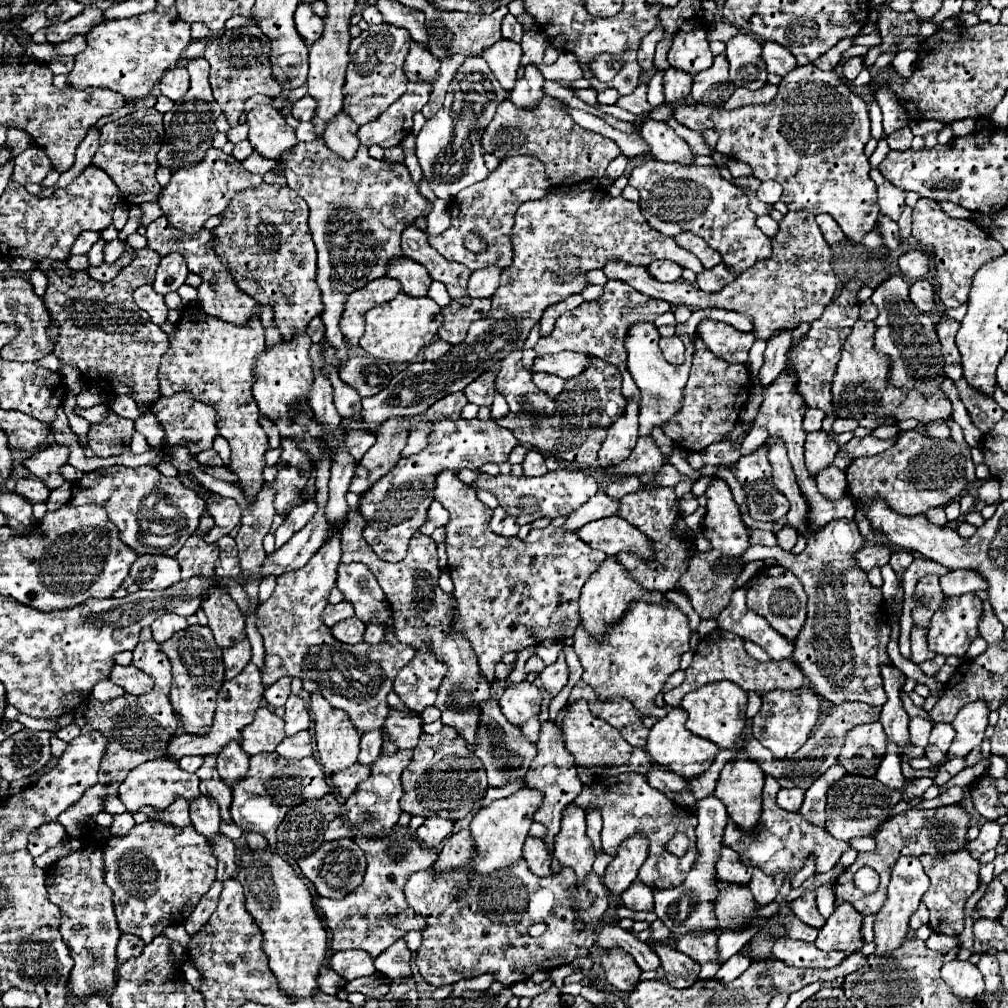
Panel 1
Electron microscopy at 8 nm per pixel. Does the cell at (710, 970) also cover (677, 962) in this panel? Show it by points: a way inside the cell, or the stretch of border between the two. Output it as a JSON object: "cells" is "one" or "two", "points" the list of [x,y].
{"cells":"two","points":[[668,942],[672,944],[673,948],[689,955],[694,961],[700,963],[699,979]]}

